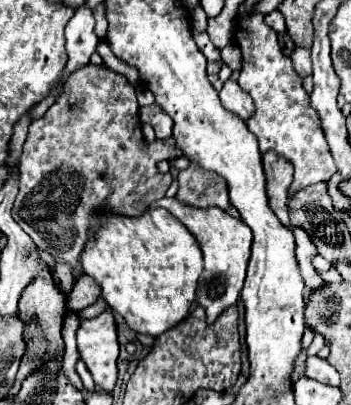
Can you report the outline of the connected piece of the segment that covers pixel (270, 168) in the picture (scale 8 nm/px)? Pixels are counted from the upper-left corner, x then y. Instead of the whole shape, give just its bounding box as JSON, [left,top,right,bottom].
[262,151,292,227]

